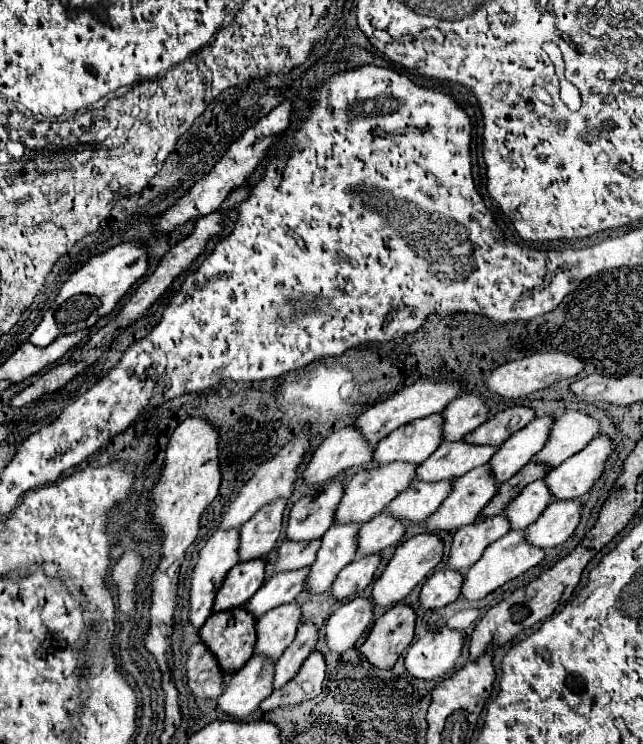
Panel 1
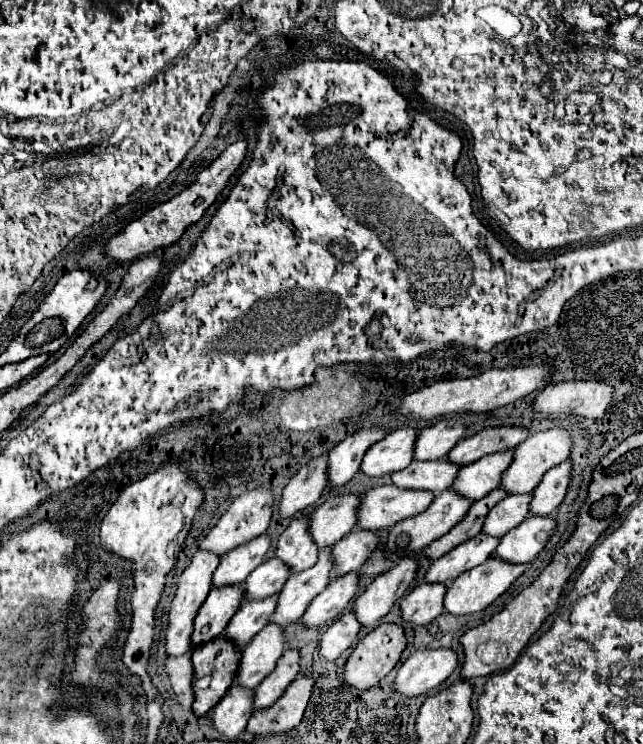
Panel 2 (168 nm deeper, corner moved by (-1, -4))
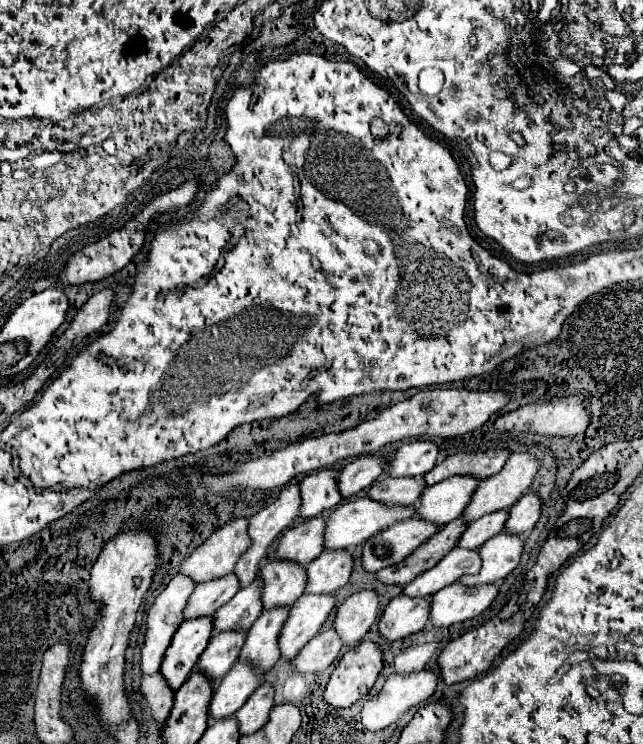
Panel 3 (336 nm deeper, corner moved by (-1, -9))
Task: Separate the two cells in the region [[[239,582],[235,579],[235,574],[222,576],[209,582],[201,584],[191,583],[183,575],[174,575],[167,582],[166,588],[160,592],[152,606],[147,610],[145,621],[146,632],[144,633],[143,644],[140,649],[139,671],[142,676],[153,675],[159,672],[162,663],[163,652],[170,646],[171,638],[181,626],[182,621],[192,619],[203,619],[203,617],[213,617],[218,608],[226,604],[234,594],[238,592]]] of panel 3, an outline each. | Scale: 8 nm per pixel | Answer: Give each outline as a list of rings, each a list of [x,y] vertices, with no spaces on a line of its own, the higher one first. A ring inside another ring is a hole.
[[[233,572],[222,578],[195,584],[194,590],[190,593],[190,597],[187,597],[187,604],[183,608],[183,621],[213,617],[218,608],[234,597],[238,589],[239,582],[235,579]]]
[[[174,575],[167,582],[166,588],[160,592],[152,606],[147,610],[145,621],[146,632],[144,633],[143,644],[140,649],[140,665],[139,671],[142,676],[153,675],[159,672],[160,663],[162,663],[163,652],[170,646],[171,638],[181,626],[183,621],[183,608],[187,604],[187,597],[193,592],[195,583],[191,583],[187,577],[183,575]]]

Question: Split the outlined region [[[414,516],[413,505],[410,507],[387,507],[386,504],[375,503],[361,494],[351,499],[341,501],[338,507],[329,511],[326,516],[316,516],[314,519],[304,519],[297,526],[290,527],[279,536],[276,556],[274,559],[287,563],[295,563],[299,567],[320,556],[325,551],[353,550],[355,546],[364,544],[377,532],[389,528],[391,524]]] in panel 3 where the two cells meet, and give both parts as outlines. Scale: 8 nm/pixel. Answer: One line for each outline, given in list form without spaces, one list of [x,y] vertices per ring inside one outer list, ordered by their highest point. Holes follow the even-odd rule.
[[[361,494],[351,499],[341,501],[338,507],[329,511],[325,516],[325,529],[323,529],[323,548],[325,551],[353,550],[355,546],[364,544],[377,532],[389,528],[391,524],[406,520],[414,516],[413,505],[410,507],[387,507],[386,504],[375,503]]]
[[[321,515],[314,519],[304,519],[297,526],[286,529],[279,536],[274,559],[306,567],[306,564],[325,552],[323,529],[325,516]]]

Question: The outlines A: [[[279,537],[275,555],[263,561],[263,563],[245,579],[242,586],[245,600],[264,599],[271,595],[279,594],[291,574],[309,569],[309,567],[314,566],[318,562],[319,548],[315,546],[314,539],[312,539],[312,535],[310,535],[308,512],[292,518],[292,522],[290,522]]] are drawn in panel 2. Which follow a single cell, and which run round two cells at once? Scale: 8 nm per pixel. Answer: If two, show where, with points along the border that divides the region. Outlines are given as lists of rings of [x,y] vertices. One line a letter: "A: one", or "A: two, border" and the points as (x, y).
A: two, border (274, 555), (290, 568), (291, 573)

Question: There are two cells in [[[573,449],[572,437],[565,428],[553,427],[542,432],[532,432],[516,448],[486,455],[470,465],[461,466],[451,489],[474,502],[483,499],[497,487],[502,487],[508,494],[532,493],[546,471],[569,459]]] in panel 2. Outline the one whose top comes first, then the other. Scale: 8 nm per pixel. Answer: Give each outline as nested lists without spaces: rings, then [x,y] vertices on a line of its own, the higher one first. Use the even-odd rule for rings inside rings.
[[[553,427],[542,432],[532,432],[525,441],[516,446],[514,459],[510,467],[502,475],[500,487],[508,494],[523,494],[534,492],[535,487],[540,484],[546,471],[553,469],[556,465],[569,459],[574,443],[570,432],[562,427]]]
[[[514,450],[486,455],[461,466],[451,489],[474,502],[483,499],[502,484],[502,475],[514,459]]]

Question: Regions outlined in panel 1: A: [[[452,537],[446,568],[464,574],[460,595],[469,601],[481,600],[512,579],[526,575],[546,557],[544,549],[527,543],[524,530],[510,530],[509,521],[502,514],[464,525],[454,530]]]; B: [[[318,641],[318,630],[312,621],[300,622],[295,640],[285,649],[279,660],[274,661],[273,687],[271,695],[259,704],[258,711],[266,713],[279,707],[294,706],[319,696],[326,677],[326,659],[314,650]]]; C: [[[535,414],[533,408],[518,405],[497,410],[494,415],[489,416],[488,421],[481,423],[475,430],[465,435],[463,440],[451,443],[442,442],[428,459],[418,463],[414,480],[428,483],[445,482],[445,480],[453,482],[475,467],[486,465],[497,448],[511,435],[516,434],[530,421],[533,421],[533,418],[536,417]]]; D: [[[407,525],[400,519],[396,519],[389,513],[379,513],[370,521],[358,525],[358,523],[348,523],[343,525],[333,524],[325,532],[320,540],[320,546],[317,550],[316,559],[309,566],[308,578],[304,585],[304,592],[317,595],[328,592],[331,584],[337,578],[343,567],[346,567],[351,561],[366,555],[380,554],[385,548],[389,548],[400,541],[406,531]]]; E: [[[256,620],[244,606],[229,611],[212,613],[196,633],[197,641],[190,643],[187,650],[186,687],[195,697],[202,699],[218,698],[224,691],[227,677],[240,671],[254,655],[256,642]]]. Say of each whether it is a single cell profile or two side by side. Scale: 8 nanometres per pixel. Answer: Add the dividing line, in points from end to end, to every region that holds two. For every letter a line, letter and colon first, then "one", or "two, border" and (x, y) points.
A: two, border (509, 529), (504, 535), (497, 538), (463, 573)
B: two, border (313, 649), (304, 659), (297, 672), (279, 688), (274, 689)
C: two, border (462, 440), (471, 444), (488, 444), (497, 447)
D: two, border (360, 525), (356, 532), (355, 555), (357, 557)
E: two, border (197, 640), (212, 655), (221, 673), (226, 677)

